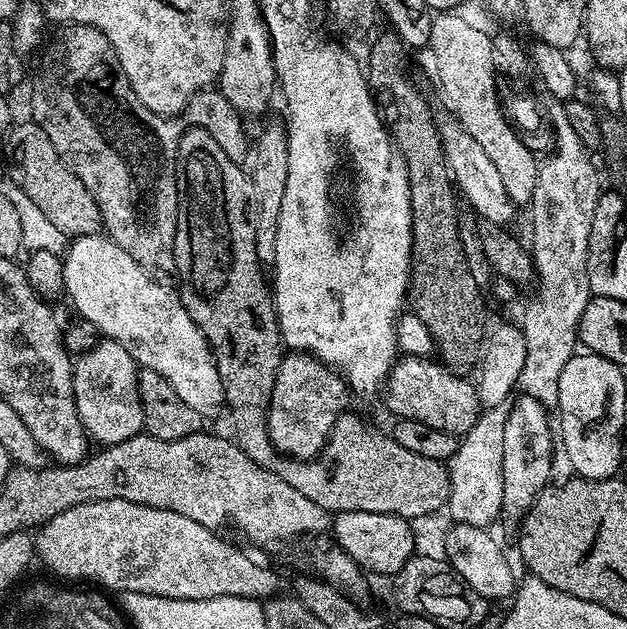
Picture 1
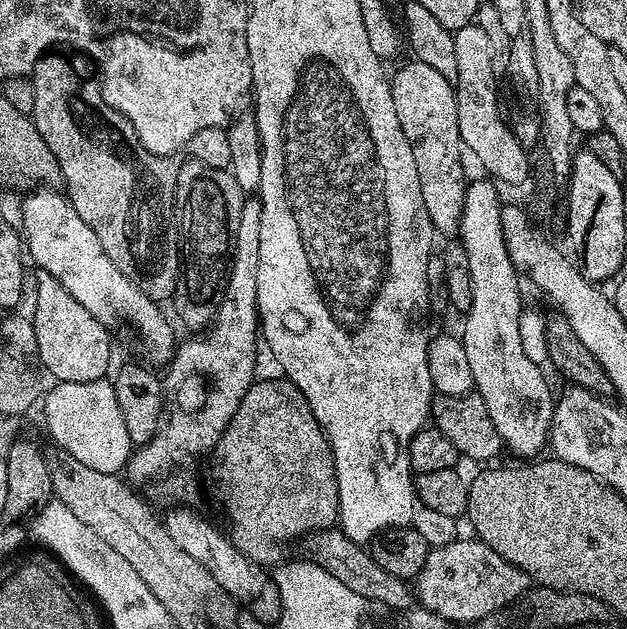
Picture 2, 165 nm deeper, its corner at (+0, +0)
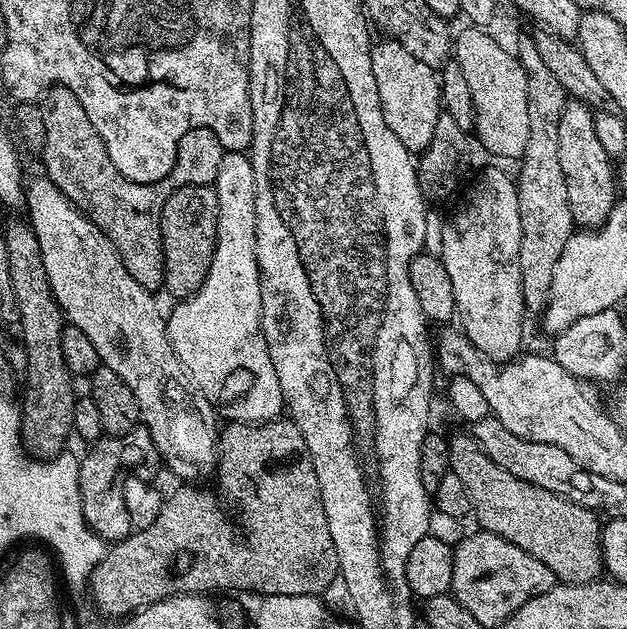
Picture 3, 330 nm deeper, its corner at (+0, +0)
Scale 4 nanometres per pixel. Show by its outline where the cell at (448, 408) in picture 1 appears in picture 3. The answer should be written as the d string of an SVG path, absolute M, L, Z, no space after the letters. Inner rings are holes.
M489 414L481 421L473 423L470 435L480 444L480 448L502 470L514 474L514 478L522 478L522 482L530 482L534 486L542 486L542 490L550 490L550 494L558 494L578 506L586 506L593 510L602 507L602 474L587 472L566 450L546 442L530 442L518 438L518 434L510 434L502 422Z

